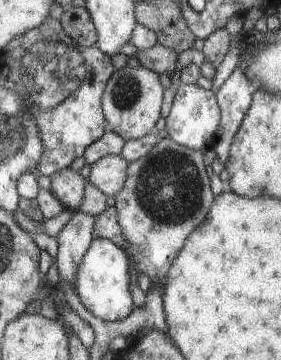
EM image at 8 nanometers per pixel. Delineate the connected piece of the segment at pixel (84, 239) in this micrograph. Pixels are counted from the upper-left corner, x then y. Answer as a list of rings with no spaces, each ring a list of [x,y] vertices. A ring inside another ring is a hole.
[[[74,210],[62,230],[55,236],[58,278],[71,284],[73,291],[78,265],[94,238],[92,234],[94,219],[95,216]]]

